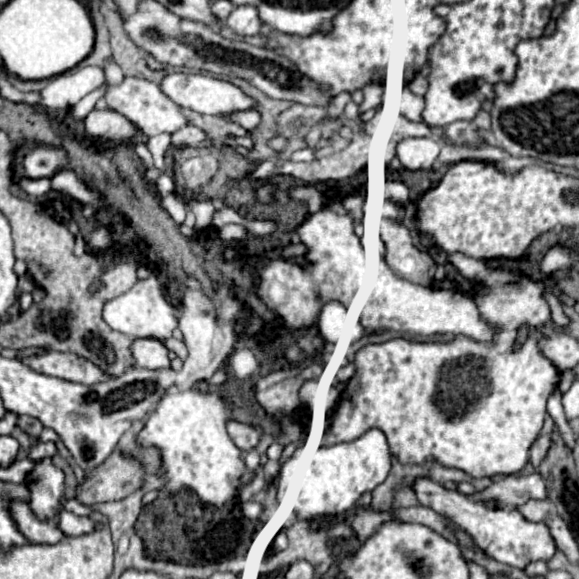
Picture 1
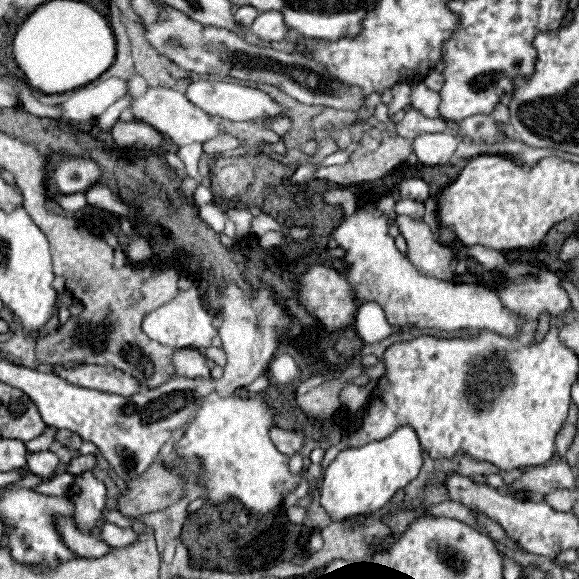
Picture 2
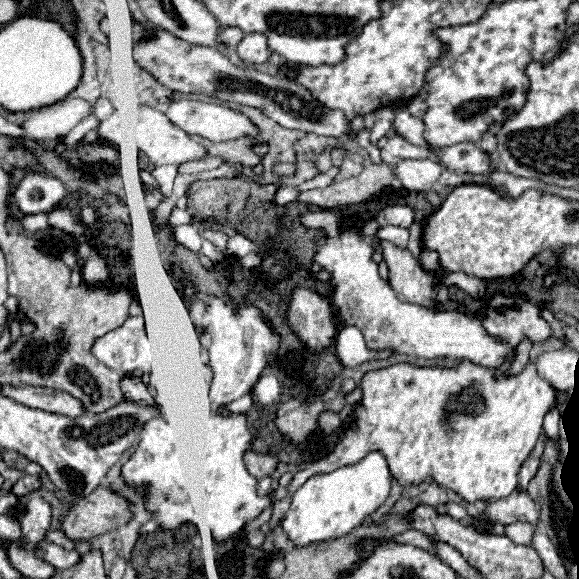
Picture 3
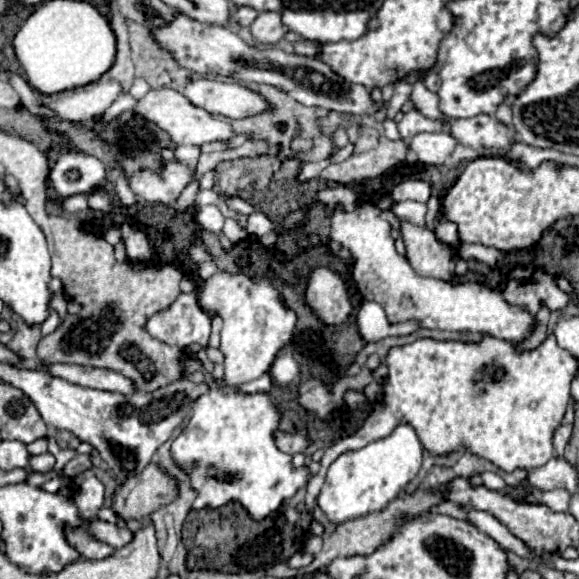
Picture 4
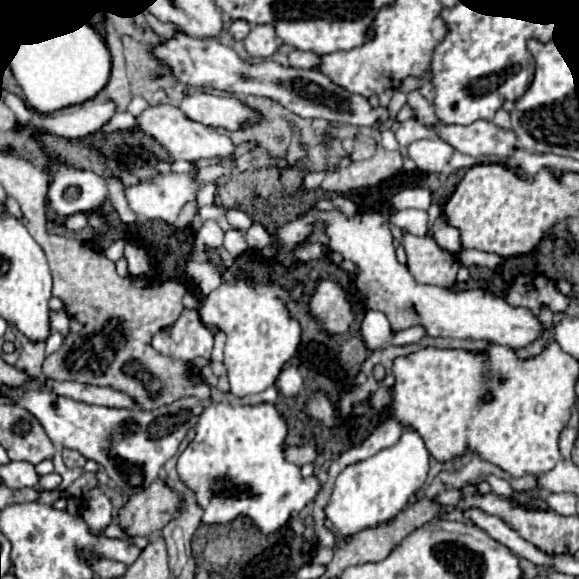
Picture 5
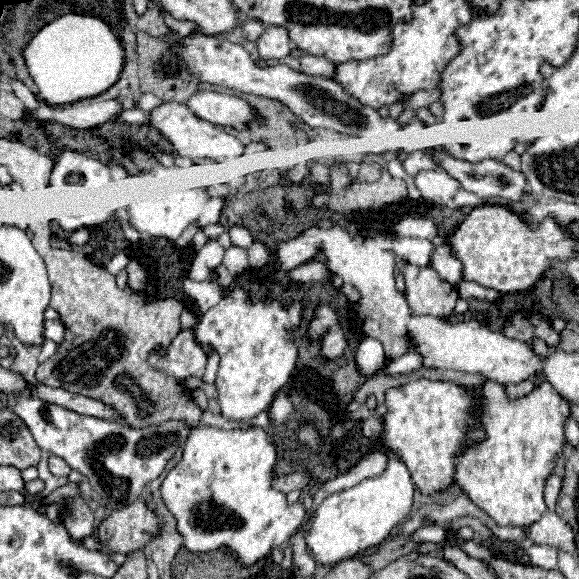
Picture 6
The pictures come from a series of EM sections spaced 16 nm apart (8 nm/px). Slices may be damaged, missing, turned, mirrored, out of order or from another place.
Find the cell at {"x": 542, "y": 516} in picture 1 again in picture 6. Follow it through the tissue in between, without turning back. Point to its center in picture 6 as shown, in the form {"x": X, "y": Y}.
{"x": 544, "y": 557}

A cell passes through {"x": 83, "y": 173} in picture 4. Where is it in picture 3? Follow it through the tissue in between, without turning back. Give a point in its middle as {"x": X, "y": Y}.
{"x": 38, "y": 192}

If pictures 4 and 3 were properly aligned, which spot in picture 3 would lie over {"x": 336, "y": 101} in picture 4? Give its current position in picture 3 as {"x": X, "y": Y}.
{"x": 317, "y": 125}

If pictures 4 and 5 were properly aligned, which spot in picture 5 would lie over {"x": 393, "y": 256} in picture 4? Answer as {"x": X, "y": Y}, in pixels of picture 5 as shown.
{"x": 394, "y": 265}

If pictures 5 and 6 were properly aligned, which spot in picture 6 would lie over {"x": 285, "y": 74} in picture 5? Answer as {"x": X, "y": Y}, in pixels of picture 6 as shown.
{"x": 296, "y": 78}

